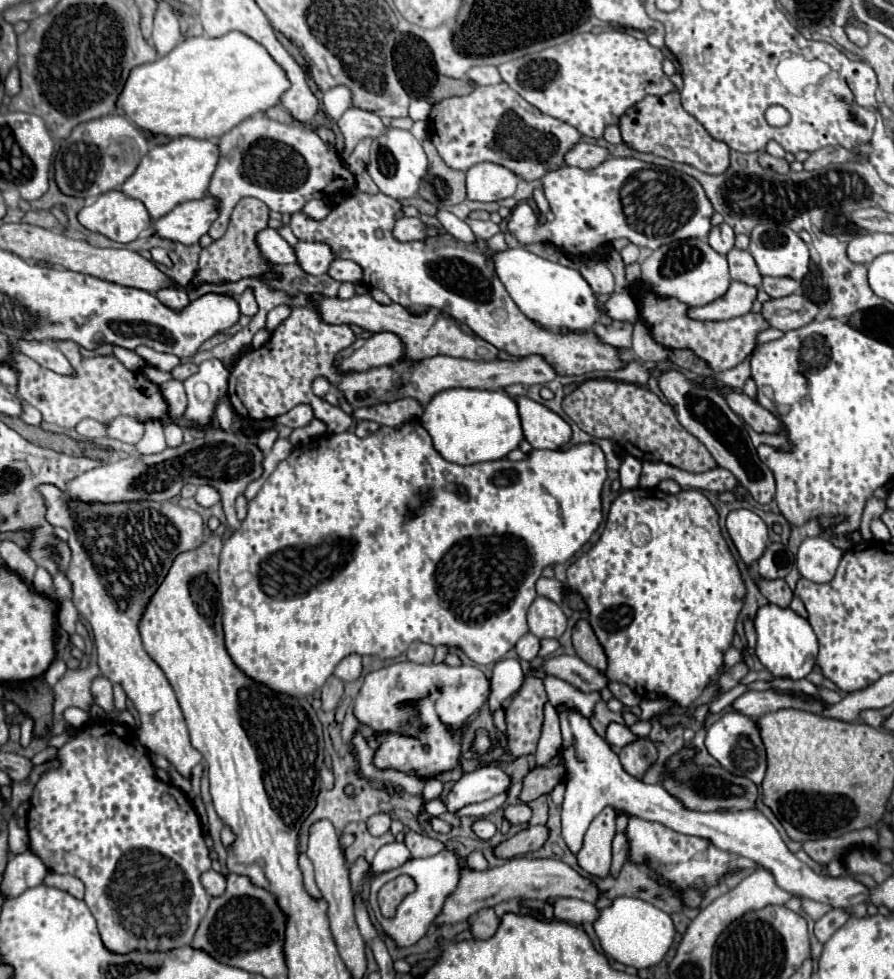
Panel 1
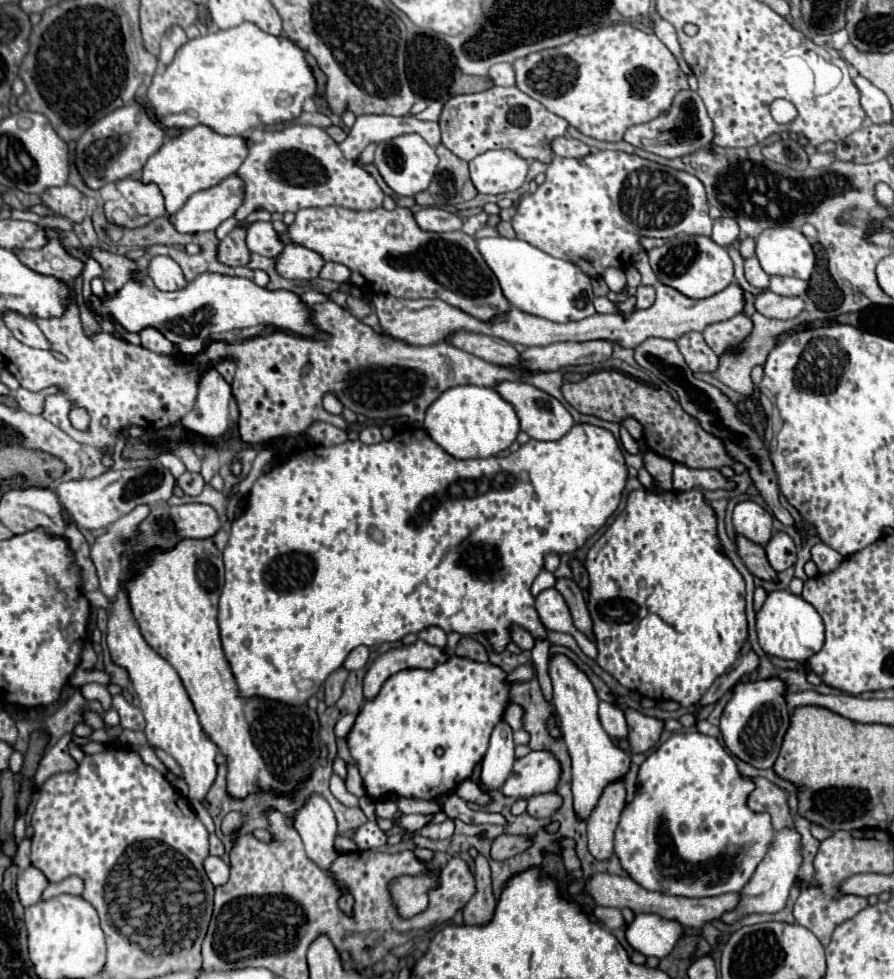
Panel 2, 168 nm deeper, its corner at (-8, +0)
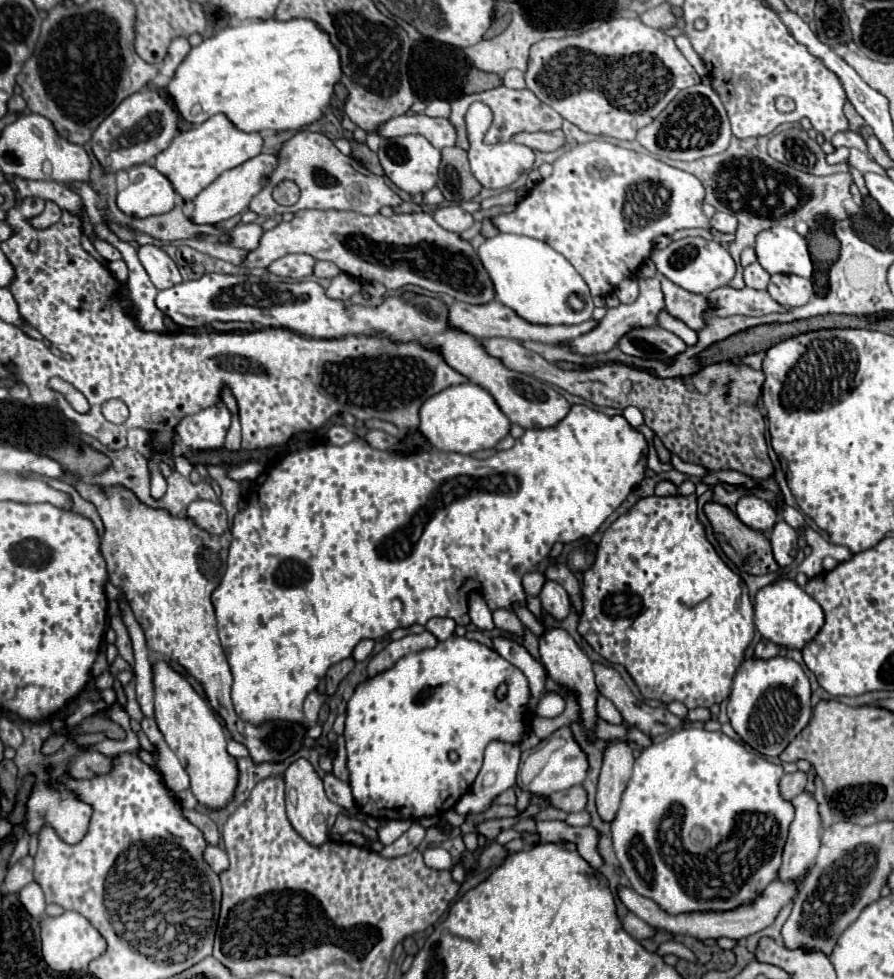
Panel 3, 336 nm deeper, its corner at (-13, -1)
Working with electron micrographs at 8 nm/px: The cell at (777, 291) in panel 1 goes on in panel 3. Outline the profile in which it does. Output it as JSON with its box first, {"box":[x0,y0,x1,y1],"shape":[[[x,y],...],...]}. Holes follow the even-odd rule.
{"box":[768,275,812,307],"shape":[[[772,275],[768,283],[770,297],[782,307],[806,305],[812,297],[812,281],[798,275]]]}

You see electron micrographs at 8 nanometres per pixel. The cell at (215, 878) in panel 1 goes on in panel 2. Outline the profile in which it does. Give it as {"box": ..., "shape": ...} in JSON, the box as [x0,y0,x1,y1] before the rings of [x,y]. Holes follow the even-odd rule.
{"box":[205,856,229,886],"shape":[[[209,856],[205,860],[205,872],[213,886],[223,886],[229,880],[229,866],[217,856]]]}

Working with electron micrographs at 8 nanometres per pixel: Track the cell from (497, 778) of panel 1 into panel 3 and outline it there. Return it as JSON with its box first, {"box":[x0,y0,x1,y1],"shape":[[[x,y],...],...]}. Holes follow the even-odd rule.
{"box":[524,725,590,797],"shape":[[[566,725],[566,727],[560,727],[556,733],[564,733],[562,737],[566,739],[566,743],[552,753],[546,767],[532,779],[528,787],[524,787],[534,795],[548,797],[550,793],[570,789],[574,785],[580,785],[588,775],[588,769],[590,769],[588,757],[574,741],[572,729]]]}

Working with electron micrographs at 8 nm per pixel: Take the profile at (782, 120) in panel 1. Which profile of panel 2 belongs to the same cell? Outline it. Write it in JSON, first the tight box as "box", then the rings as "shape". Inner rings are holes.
{"box":[771,100,797,124],"shape":[[[775,100],[771,104],[771,116],[779,124],[789,124],[793,118],[797,118],[797,110],[789,100]]]}

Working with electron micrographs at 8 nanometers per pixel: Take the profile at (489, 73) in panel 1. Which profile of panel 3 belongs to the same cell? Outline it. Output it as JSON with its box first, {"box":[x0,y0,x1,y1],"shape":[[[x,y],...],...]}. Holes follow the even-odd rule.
{"box":[502,68,526,89],"shape":[[[516,68],[506,71],[504,77],[502,77],[502,81],[504,81],[504,85],[510,87],[510,89],[524,89],[524,87],[526,87],[526,83],[524,83],[524,73],[518,71]]]}

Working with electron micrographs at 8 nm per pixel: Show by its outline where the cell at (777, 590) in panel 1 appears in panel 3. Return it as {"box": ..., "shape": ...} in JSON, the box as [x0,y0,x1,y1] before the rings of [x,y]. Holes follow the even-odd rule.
{"box":[704,501,778,575],"shape":[[[710,501],[704,505],[704,513],[708,517],[708,521],[712,523],[714,529],[714,537],[720,543],[722,551],[726,553],[726,557],[742,571],[750,573],[750,575],[766,575],[766,573],[774,573],[778,571],[778,563],[774,563],[774,555],[770,549],[770,541],[766,537],[766,533],[762,531],[754,531],[750,527],[746,527],[726,505],[720,505],[716,501]]]}

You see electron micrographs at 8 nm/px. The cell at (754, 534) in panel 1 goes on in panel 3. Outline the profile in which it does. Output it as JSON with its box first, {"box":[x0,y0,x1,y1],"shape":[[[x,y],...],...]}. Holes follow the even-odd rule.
{"box":[736,493,778,531],"shape":[[[754,493],[740,497],[736,505],[736,515],[740,515],[740,521],[744,525],[756,531],[768,531],[778,521],[778,513],[774,511],[774,507],[768,501],[756,497]]]}

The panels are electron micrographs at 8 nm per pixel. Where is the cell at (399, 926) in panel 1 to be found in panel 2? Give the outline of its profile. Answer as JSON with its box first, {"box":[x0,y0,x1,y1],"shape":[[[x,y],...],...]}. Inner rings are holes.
{"box":[389,870,441,920],"shape":[[[429,870],[417,876],[397,876],[389,882],[389,894],[401,918],[407,920],[427,910],[427,890],[439,886],[439,874],[441,870]]]}

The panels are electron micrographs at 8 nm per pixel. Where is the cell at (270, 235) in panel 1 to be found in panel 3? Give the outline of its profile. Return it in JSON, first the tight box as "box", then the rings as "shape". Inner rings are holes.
{"box":[228,223,262,251],"shape":[[[240,223],[234,229],[230,229],[228,235],[230,235],[228,245],[250,251],[250,249],[258,247],[258,241],[260,241],[260,235],[262,235],[262,227],[256,225],[256,223],[250,223],[250,225]]]}

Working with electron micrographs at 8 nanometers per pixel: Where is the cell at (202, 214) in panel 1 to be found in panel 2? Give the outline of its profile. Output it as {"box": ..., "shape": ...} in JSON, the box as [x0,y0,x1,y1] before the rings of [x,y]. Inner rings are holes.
{"box":[171,174,243,234],"shape":[[[233,174],[223,182],[193,194],[185,206],[173,214],[171,222],[177,232],[199,234],[215,230],[223,220],[231,218],[243,202],[243,182]]]}

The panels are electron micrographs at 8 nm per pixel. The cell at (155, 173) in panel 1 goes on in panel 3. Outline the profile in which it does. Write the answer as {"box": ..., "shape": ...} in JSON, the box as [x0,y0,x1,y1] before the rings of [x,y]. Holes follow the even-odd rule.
{"box":[154,113,264,201],"shape":[[[218,113],[208,121],[204,121],[202,125],[178,133],[168,145],[168,149],[156,155],[154,165],[160,173],[164,173],[170,179],[176,193],[184,201],[190,201],[202,189],[206,189],[214,179],[218,179],[224,171],[234,169],[244,161],[262,153],[262,147],[264,139],[260,137],[260,133],[244,133],[224,113]]]}

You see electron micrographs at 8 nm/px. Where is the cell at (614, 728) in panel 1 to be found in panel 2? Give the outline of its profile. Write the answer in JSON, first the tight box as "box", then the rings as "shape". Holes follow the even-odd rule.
{"box":[599,702,629,740],"shape":[[[599,702],[599,720],[603,724],[603,728],[607,730],[607,734],[615,740],[625,740],[627,734],[629,734],[629,728],[627,728],[627,720],[625,720],[625,714],[623,710],[619,710],[615,704],[609,704],[609,702]]]}

